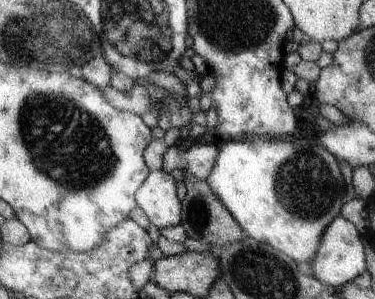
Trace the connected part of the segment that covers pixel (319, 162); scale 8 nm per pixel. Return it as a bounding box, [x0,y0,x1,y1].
[203,136,344,263]

